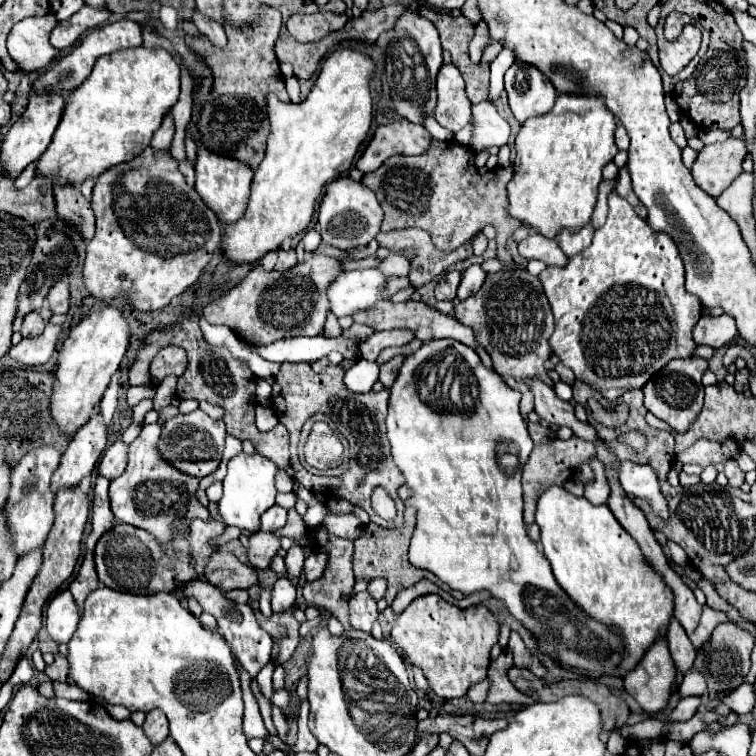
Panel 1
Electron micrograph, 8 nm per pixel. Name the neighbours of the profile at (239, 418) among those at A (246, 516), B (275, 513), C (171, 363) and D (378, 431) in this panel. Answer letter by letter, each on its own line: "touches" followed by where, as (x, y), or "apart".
A: touches (268, 458)
B: apart
C: touches (186, 358)
D: touches (288, 436)

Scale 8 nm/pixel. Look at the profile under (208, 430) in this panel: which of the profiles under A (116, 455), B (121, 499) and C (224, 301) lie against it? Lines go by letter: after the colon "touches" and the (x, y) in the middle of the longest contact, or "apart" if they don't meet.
A: apart
B: touches (168, 461)
C: apart

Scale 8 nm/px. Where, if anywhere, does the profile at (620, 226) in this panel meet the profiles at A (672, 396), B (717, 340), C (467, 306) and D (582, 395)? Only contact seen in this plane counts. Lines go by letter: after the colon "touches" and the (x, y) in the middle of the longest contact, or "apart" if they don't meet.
A: touches (664, 365)
B: touches (692, 331)
C: touches (551, 313)
D: touches (585, 383)

